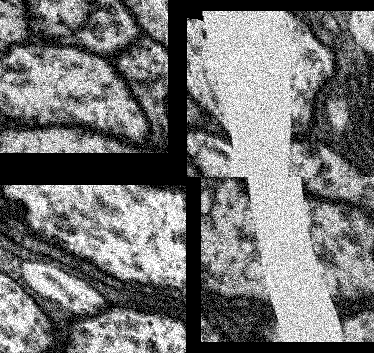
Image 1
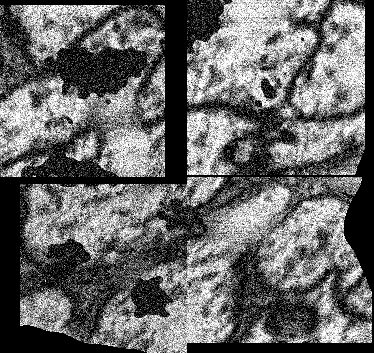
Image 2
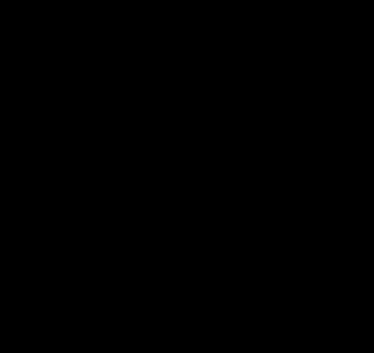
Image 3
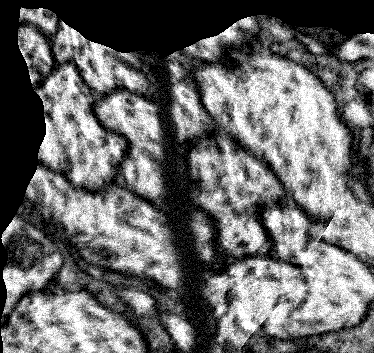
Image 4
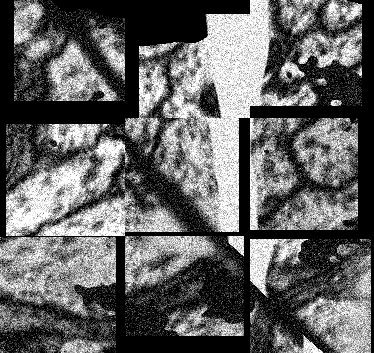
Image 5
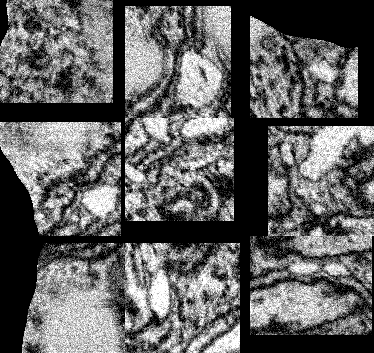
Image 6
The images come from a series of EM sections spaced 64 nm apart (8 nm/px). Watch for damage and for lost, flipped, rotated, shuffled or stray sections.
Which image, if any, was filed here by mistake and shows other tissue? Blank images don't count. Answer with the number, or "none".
6

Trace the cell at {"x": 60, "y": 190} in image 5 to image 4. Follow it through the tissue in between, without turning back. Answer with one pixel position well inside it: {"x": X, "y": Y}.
{"x": 303, "y": 243}

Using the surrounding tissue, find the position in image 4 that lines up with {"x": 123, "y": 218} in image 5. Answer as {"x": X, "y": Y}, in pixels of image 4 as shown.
{"x": 259, "y": 280}

